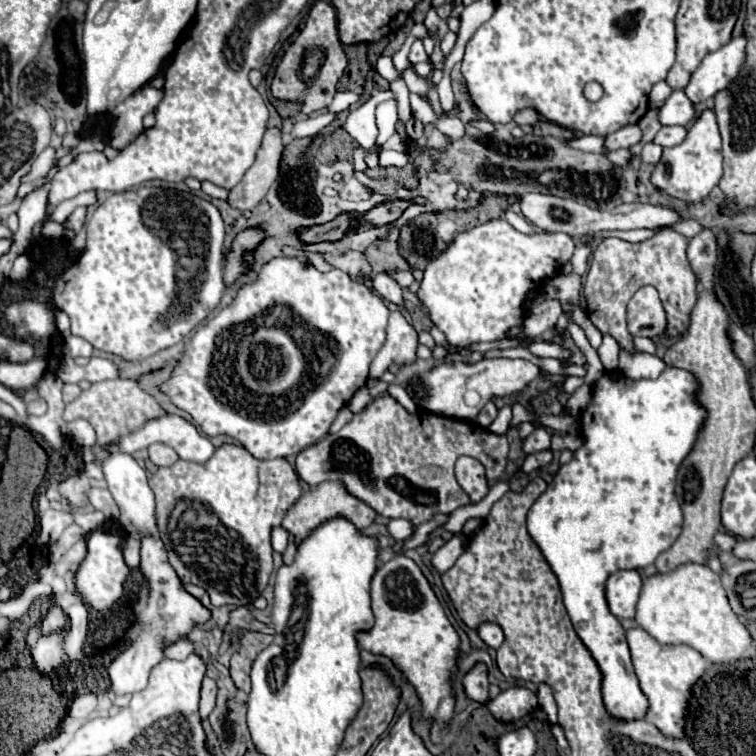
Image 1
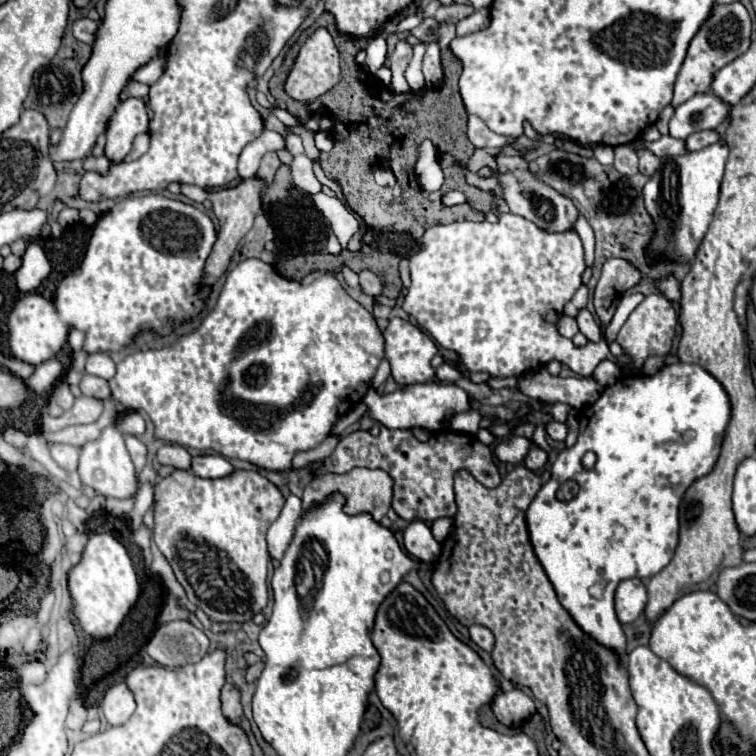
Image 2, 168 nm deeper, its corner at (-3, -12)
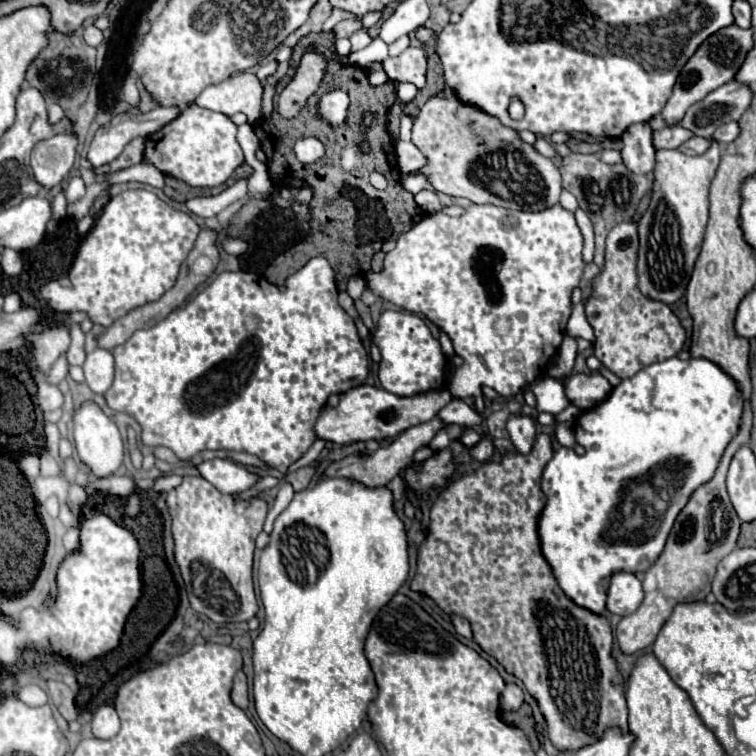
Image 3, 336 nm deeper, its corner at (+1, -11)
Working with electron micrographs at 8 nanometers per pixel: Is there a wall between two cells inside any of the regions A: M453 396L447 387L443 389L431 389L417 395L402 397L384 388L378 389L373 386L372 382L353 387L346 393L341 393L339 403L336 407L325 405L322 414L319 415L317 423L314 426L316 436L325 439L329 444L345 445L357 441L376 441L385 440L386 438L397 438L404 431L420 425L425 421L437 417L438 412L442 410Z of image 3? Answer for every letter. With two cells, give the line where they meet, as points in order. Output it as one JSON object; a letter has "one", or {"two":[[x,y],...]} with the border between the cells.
{"A":"one"}

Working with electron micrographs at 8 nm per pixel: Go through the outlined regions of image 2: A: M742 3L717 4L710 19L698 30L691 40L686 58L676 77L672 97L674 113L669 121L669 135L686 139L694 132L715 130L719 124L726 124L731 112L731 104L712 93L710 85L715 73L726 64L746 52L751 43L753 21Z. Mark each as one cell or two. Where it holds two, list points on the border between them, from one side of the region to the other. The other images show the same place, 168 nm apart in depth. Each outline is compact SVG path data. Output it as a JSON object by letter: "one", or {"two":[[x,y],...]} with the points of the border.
{"A":{"two":[[709,90],[692,95],[675,108]]}}

